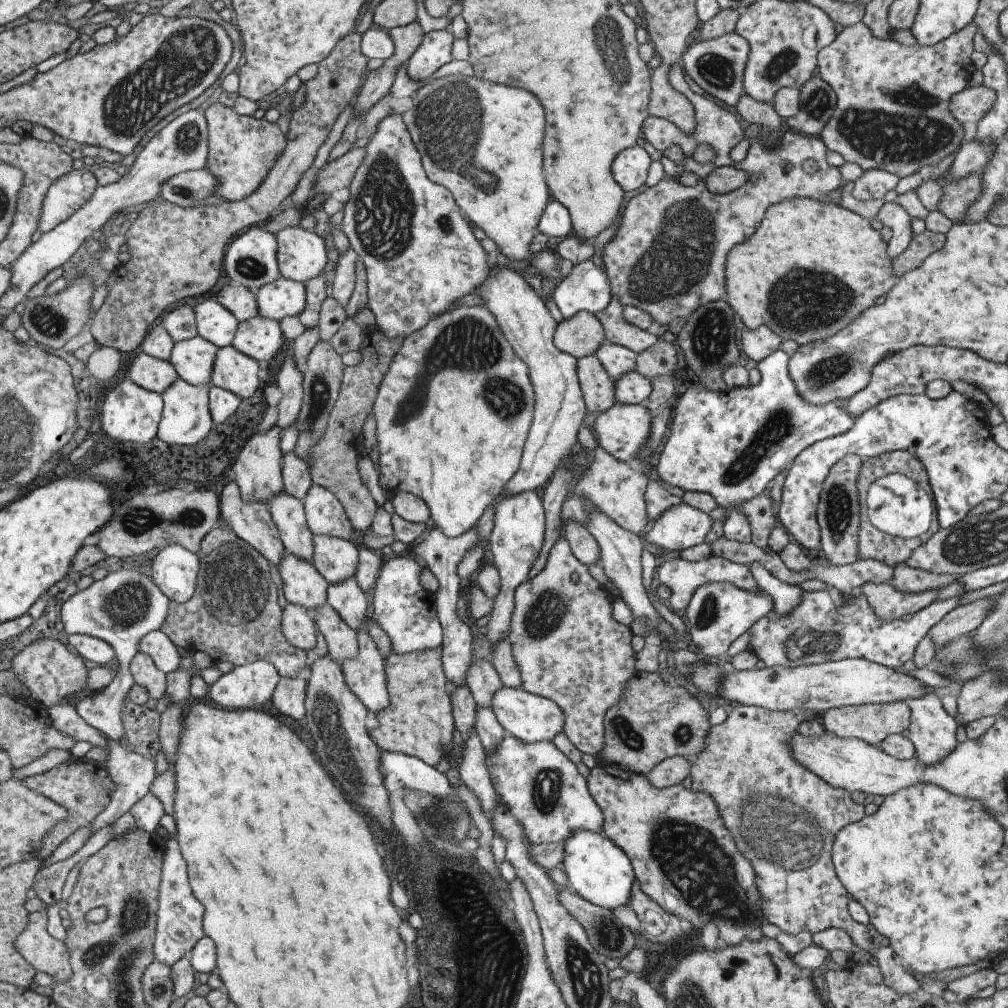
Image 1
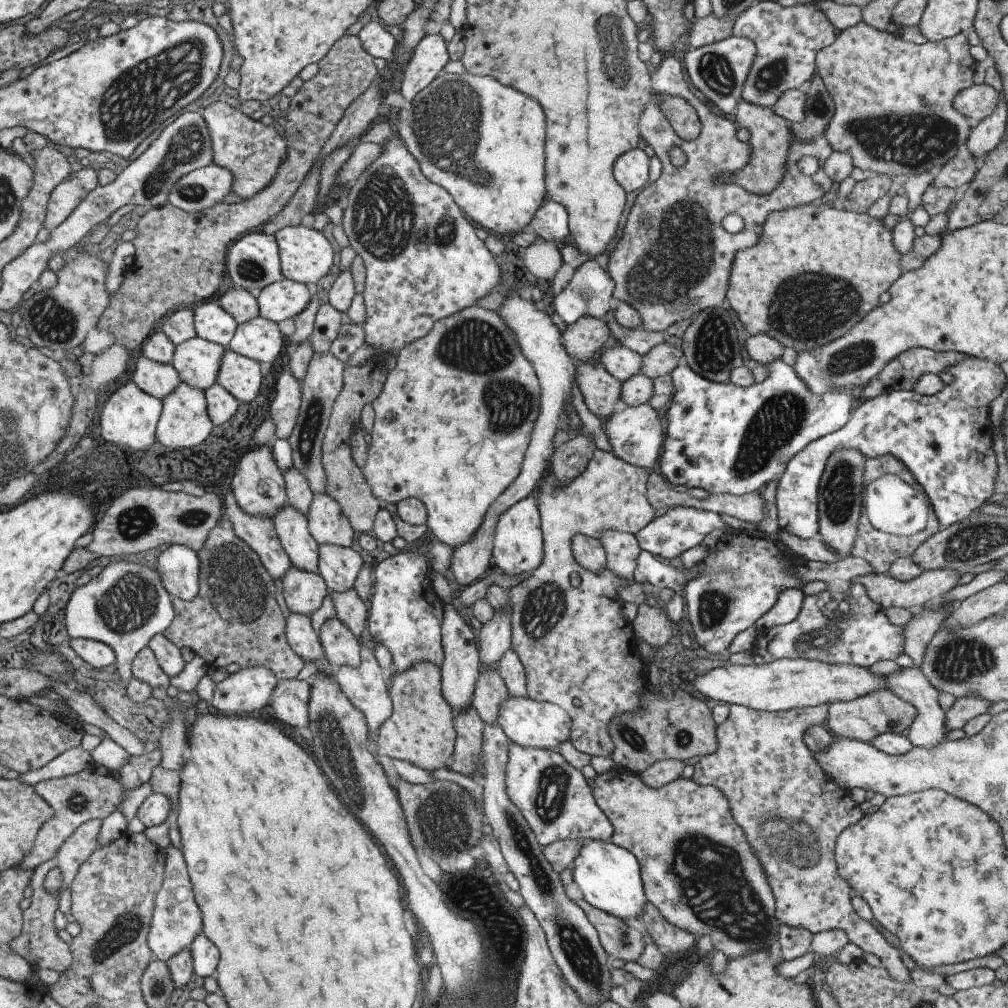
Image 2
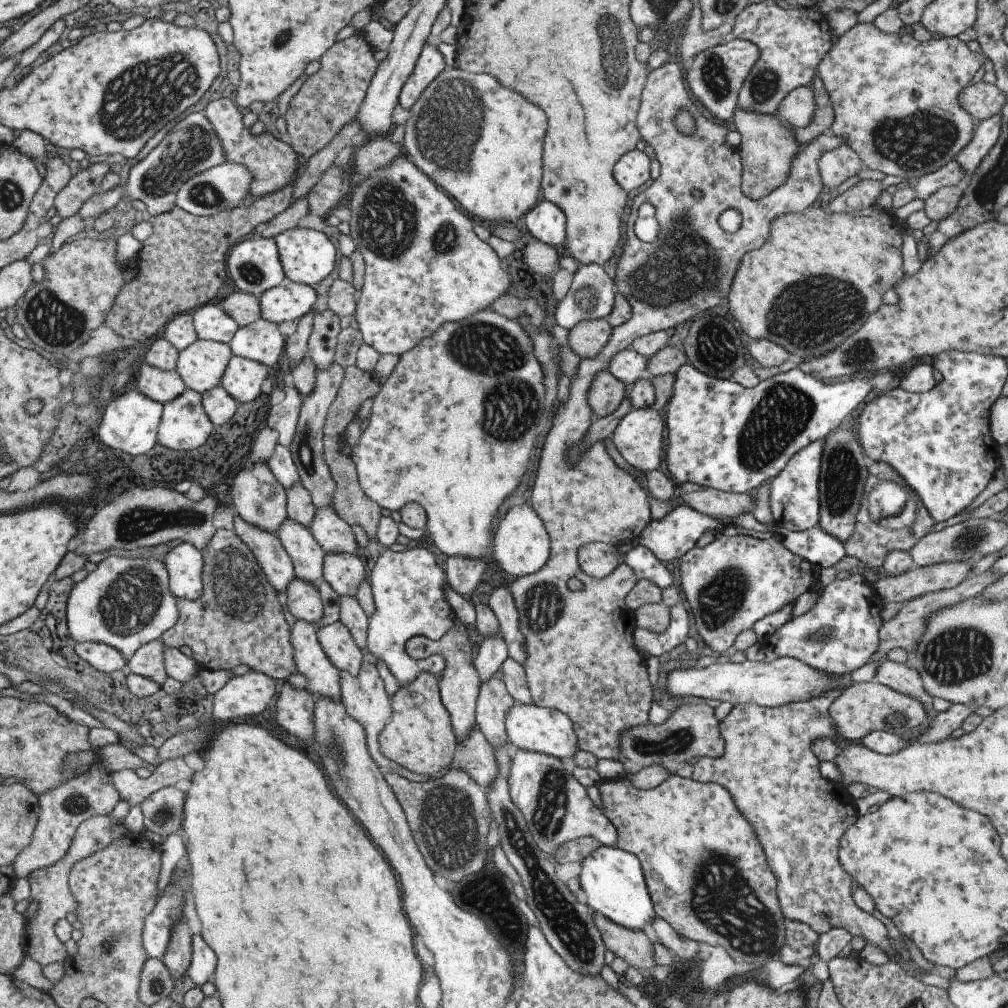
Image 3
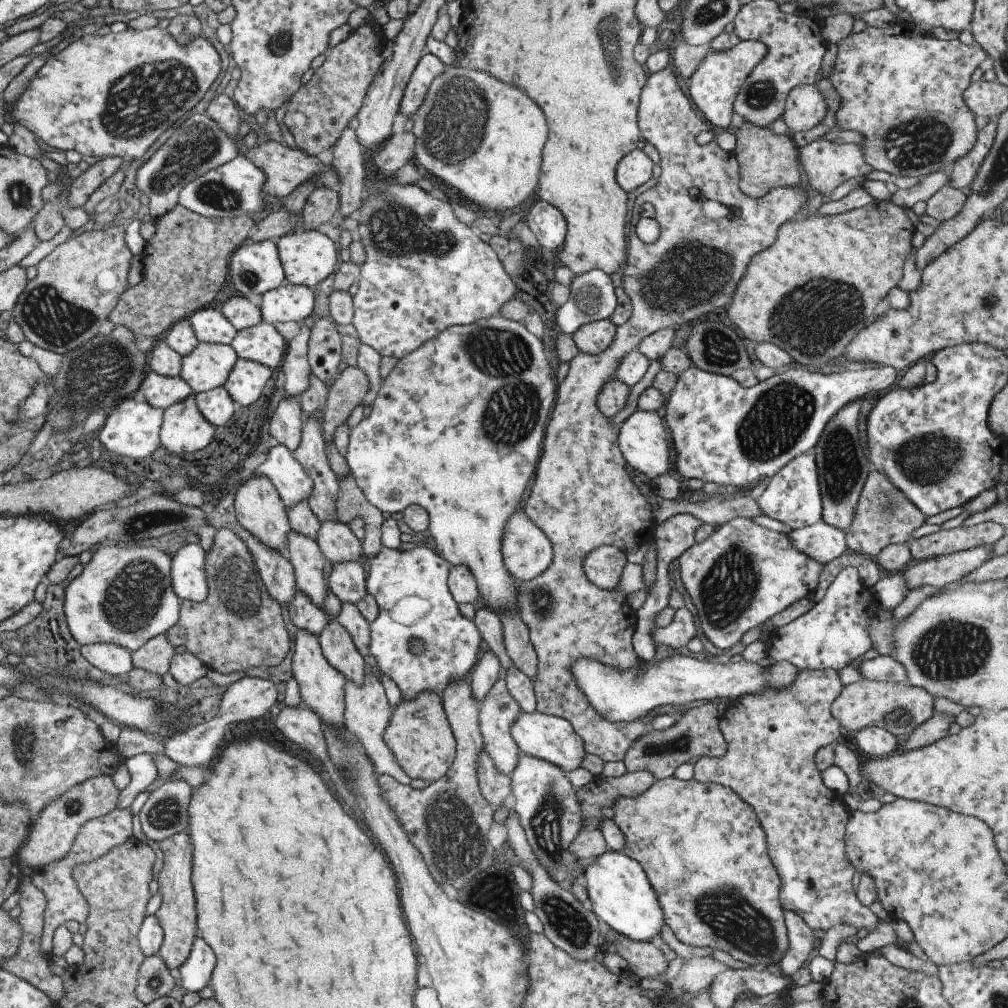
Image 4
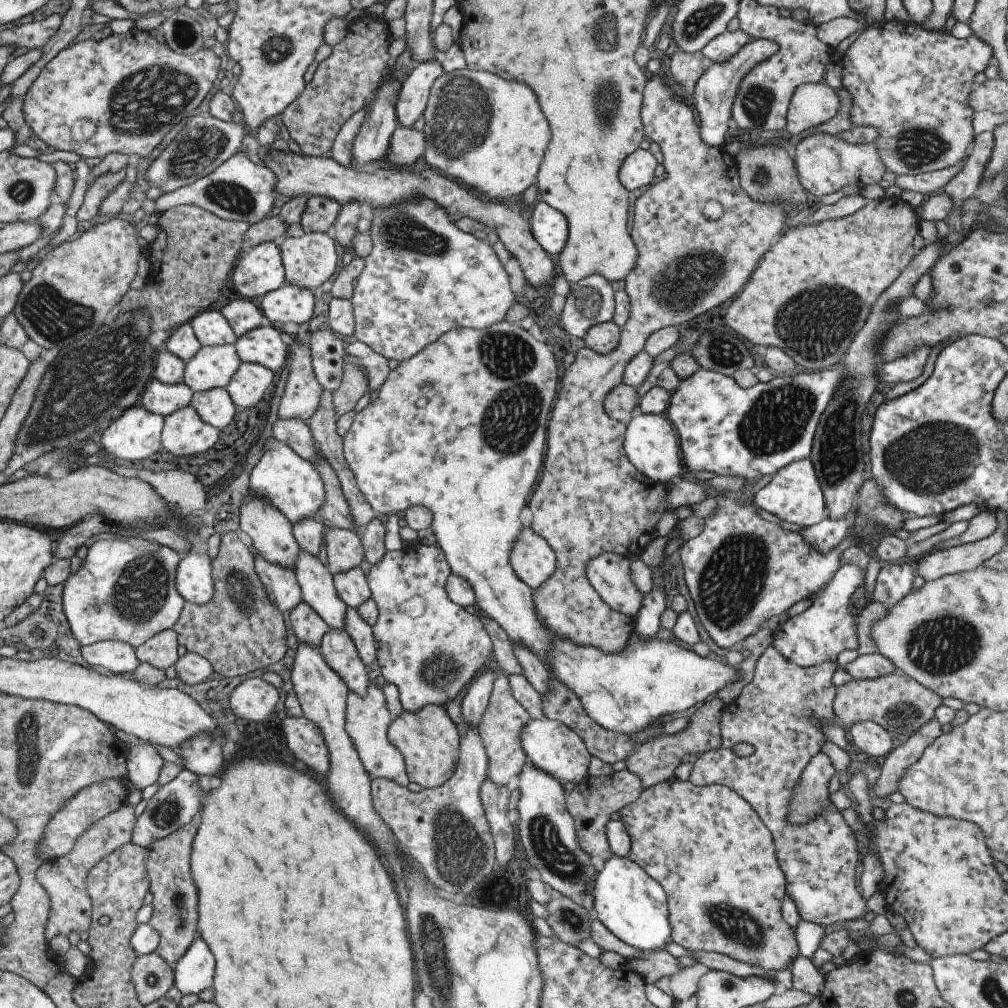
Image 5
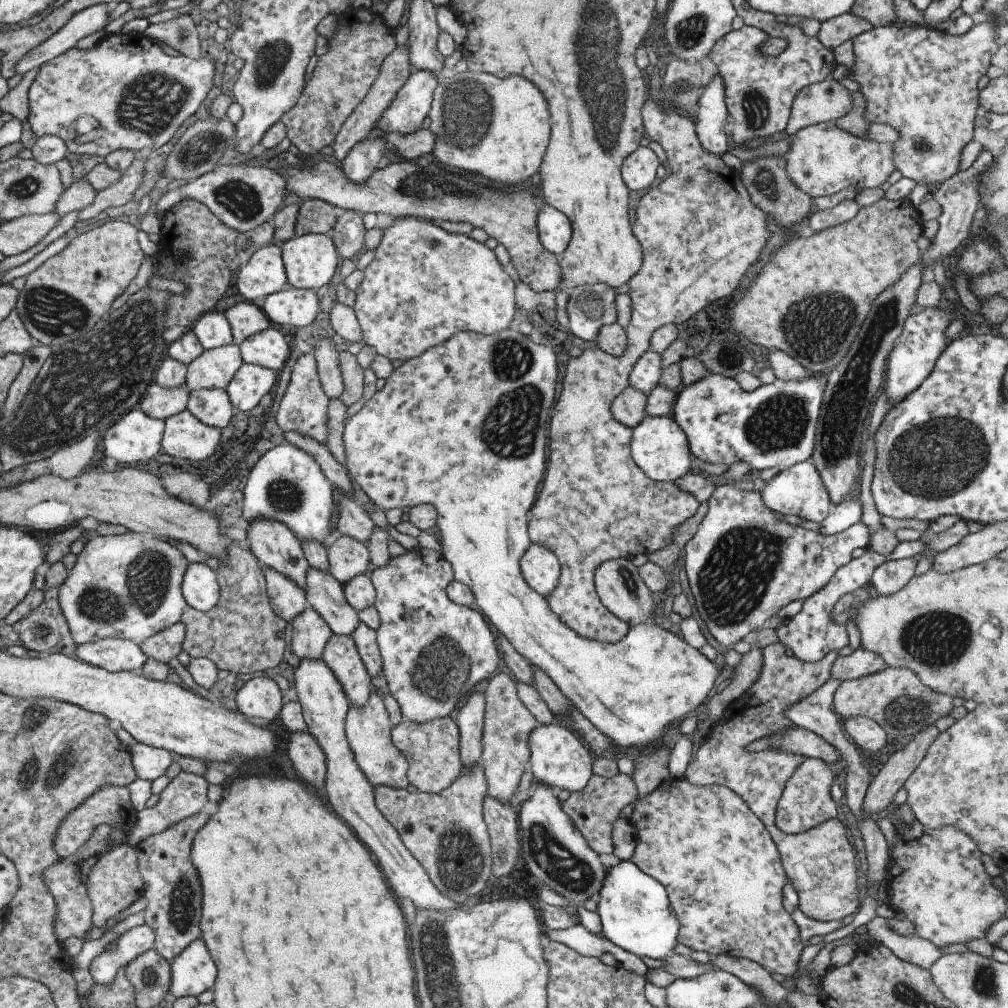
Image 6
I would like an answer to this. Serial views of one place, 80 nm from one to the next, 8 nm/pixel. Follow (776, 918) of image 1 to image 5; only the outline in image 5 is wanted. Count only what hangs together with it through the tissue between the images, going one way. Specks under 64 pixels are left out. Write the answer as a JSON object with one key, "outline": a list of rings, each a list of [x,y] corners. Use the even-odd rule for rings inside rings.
{"outline":[[[769,645],[757,658],[751,680],[741,688],[737,698],[725,703],[722,708],[719,723],[720,746],[715,750],[701,753],[693,762],[688,777],[695,786],[725,785],[749,803],[770,832],[774,855],[785,879],[786,897],[796,906],[801,920],[827,929],[835,922],[863,919],[867,912],[865,900],[857,892],[854,884],[855,867],[859,861],[854,834],[843,820],[840,810],[831,802],[825,811],[821,811],[803,824],[790,823],[786,821],[786,816],[787,804],[794,794],[794,787],[800,779],[800,774],[811,757],[827,742],[817,721],[840,725],[832,711],[836,686],[832,683],[831,677],[836,667],[837,664],[829,661],[814,667],[800,667],[784,659]],[[739,742],[749,743],[749,746],[753,746],[753,752],[746,757],[737,757],[731,748]]]}

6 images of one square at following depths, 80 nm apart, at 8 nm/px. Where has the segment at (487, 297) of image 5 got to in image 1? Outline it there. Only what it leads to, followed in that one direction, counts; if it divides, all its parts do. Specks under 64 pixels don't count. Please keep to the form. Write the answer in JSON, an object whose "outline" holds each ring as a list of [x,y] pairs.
{"outline":[[[387,114],[382,120],[379,120],[375,132],[370,136],[369,142],[365,144],[365,156],[351,180],[349,188],[349,198],[343,208],[343,220],[341,220],[340,230],[347,236],[351,250],[357,254],[365,268],[366,280],[366,296],[367,305],[371,314],[374,316],[373,327],[379,332],[383,332],[383,336],[387,336],[389,340],[404,339],[411,336],[411,332],[419,332],[421,328],[427,326],[427,322],[443,312],[449,312],[455,307],[457,300],[463,300],[467,294],[475,293],[475,288],[479,288],[485,280],[487,274],[491,272],[490,264],[486,258],[487,254],[483,250],[483,246],[475,239],[472,234],[471,225],[458,210],[453,201],[451,192],[448,192],[440,185],[434,184],[426,178],[423,168],[420,164],[420,156],[409,138],[401,114]]]}

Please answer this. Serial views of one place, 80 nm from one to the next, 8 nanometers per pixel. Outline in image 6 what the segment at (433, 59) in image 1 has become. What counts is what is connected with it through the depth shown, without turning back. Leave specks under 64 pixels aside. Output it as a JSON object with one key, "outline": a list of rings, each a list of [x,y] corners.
{"outline":[[[417,69],[416,72],[409,73],[409,76],[403,81],[401,88],[396,92],[390,105],[380,114],[375,127],[379,127],[384,134],[399,133],[404,135],[419,129],[423,118],[429,112],[432,101],[433,89],[436,87],[439,78],[432,72]]]}

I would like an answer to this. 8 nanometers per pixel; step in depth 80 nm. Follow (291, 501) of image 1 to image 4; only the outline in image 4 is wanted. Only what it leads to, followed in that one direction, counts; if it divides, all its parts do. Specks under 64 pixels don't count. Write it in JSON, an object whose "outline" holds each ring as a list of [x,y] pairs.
{"outline":[[[289,529],[285,545],[284,554],[293,567],[296,588],[304,592],[306,597],[325,613],[321,607],[325,598],[325,586],[328,586],[323,576],[325,558],[316,540]]]}

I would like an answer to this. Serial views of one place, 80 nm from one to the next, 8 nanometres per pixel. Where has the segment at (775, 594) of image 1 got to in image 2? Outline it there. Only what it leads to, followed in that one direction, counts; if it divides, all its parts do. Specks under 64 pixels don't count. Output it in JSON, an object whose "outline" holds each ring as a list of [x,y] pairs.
{"outline":[[[788,588],[781,590],[777,594],[776,602],[771,606],[771,609],[753,624],[755,629],[758,633],[765,632],[777,625],[792,622],[797,617],[803,600],[804,595],[800,589]]]}

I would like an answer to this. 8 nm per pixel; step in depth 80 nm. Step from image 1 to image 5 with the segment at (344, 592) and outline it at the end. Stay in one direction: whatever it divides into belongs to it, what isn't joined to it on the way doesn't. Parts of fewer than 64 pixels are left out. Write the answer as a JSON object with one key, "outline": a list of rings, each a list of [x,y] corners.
{"outline":[[[347,607],[344,612],[344,631],[353,641],[359,658],[365,666],[376,659],[371,627],[359,616],[356,609]]]}

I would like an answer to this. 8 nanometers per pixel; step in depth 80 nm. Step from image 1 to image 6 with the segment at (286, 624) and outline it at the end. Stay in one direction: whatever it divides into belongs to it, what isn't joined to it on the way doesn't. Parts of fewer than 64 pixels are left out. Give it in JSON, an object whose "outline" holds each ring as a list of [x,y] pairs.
{"outline":[[[302,658],[293,673],[293,686],[297,702],[302,710],[306,730],[317,741],[324,754],[326,775],[324,778],[325,796],[333,812],[349,824],[349,828],[359,836],[359,840],[369,848],[381,866],[385,878],[389,880],[393,892],[399,898],[409,898],[414,908],[447,910],[457,907],[431,884],[423,867],[403,846],[398,832],[377,810],[372,795],[372,786],[361,772],[354,759],[344,733],[344,718],[350,704],[330,668],[322,659]]]}

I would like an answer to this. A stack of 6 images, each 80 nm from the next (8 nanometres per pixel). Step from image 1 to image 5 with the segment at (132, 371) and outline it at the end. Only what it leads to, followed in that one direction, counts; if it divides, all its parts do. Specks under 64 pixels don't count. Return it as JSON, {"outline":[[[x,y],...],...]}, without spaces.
{"outline":[[[151,378],[137,402],[146,411],[160,414],[165,418],[170,412],[189,403],[192,394],[192,390],[183,381],[167,384]]]}

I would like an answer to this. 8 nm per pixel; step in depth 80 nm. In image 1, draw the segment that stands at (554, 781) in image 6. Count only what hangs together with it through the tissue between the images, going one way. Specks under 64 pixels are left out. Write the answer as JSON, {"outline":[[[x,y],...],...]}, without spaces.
{"outline":[[[503,687],[499,692],[495,692],[495,696],[491,698],[490,710],[506,734],[527,744],[551,742],[559,732],[563,733],[563,724],[565,724],[563,712],[551,700],[529,694],[522,687]]]}

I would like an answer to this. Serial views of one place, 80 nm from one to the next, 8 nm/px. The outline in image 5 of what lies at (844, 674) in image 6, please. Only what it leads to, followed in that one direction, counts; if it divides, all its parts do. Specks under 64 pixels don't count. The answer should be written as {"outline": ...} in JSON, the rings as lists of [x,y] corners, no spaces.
{"outline":[[[879,653],[856,656],[843,668],[846,670],[845,674],[851,675],[853,679],[876,679],[898,672],[894,664]]]}

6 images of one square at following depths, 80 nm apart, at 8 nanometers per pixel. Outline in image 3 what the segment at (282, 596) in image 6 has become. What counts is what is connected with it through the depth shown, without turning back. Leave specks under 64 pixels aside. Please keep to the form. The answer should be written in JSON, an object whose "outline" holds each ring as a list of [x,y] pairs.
{"outline":[[[234,508],[232,511],[234,533],[253,553],[276,594],[279,590],[285,590],[294,572],[292,562],[283,550],[279,539],[275,534],[241,519]]]}

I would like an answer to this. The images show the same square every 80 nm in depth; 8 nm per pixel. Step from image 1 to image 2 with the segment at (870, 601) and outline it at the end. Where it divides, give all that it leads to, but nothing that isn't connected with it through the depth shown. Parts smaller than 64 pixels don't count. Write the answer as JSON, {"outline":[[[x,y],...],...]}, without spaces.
{"outline":[[[938,569],[933,571],[923,571],[922,574],[915,579],[902,581],[887,577],[883,573],[870,573],[862,575],[856,579],[856,582],[864,589],[866,596],[881,611],[887,608],[903,608],[910,613],[917,613],[923,606],[934,604],[941,595],[956,586],[959,575],[955,571],[947,571]]]}

